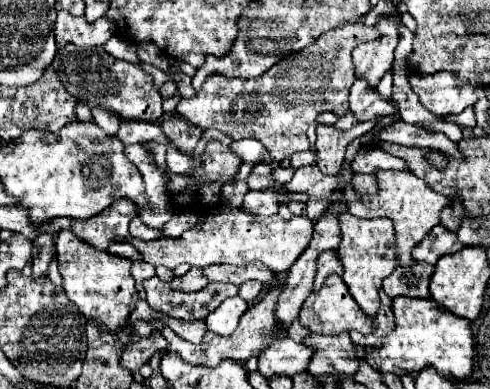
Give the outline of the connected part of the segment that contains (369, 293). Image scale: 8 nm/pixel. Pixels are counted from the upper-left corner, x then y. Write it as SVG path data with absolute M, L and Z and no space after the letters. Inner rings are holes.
M349 212L341 214L341 232L343 240L337 248L337 254L343 262L343 282L347 284L351 296L355 302L361 306L361 310L367 316L377 316L379 312L379 290L383 278L387 278L397 266L397 250L395 250L395 226L387 218L377 218L377 220L361 220L351 216Z

